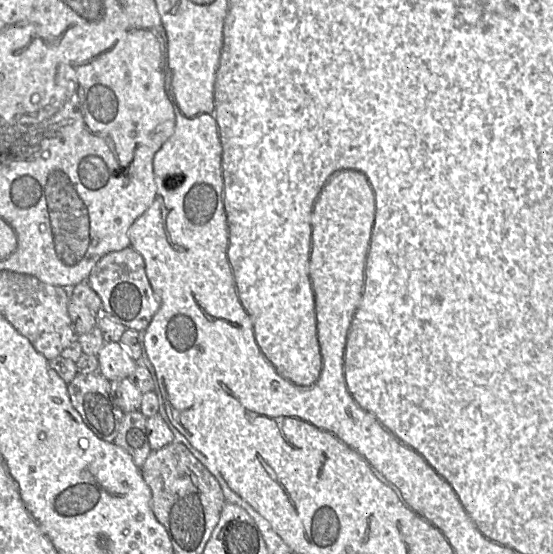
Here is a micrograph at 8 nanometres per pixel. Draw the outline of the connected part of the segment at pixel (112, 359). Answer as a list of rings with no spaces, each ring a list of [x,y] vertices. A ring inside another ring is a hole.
[[[104,343],[98,355],[98,372],[107,380],[127,378],[136,369],[136,361],[119,343]]]

